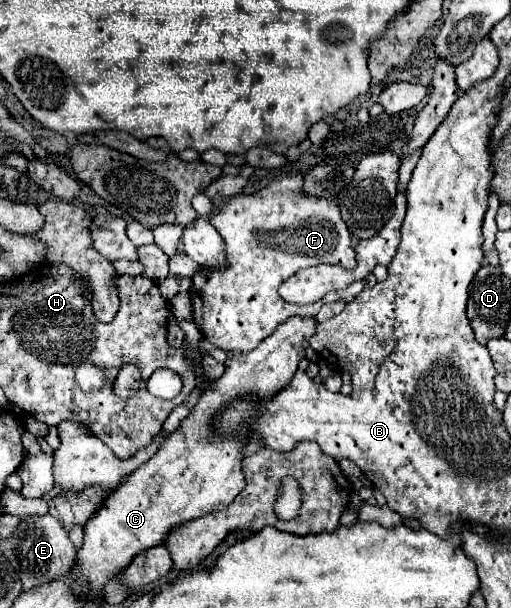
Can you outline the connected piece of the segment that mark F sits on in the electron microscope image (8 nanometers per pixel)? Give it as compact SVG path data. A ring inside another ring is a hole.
M283 177L267 185L265 189L249 195L235 195L227 205L221 207L219 213L211 217L211 225L219 231L223 241L227 243L227 269L225 271L209 271L201 269L193 277L191 299L193 299L193 321L197 329L209 339L215 347L233 353L247 353L259 345L265 337L269 337L277 325L297 315L297 305L283 305L277 289L279 285L309 265L341 265L343 269L353 269L357 265L355 251L351 247L351 235L347 225L341 219L339 205L335 199L317 199L303 197L301 193L303 177Z

